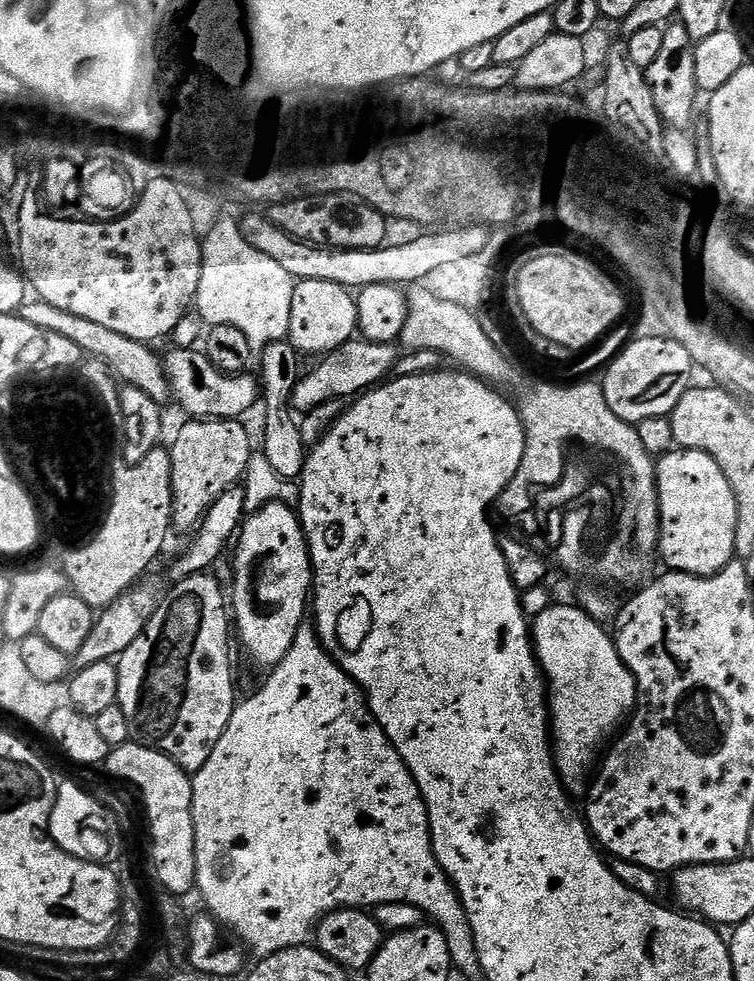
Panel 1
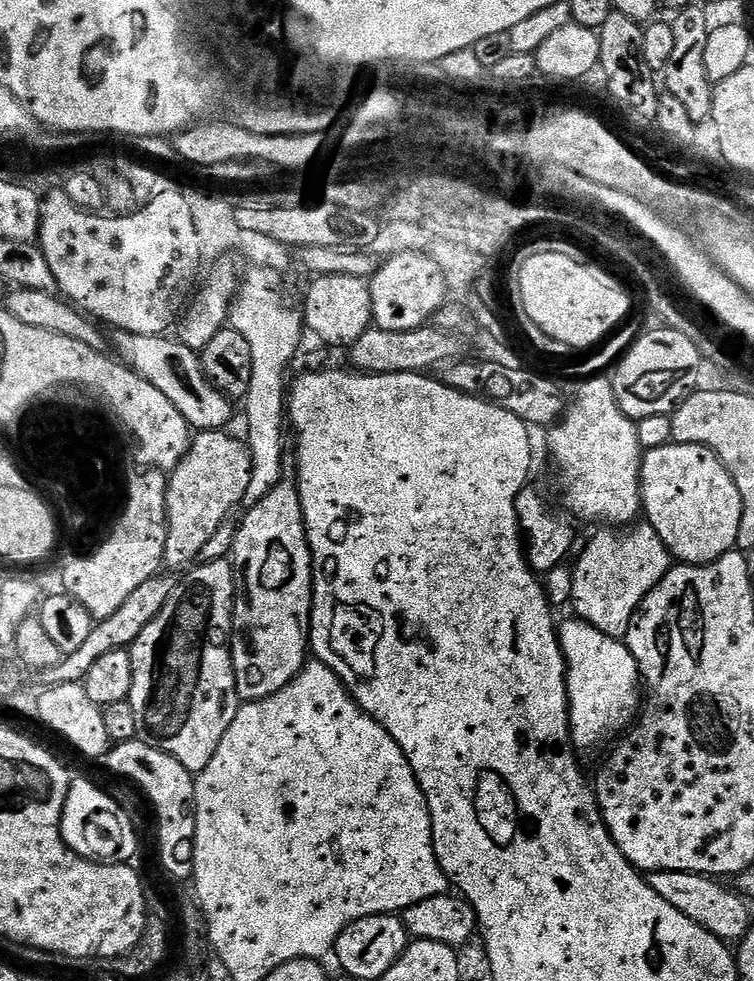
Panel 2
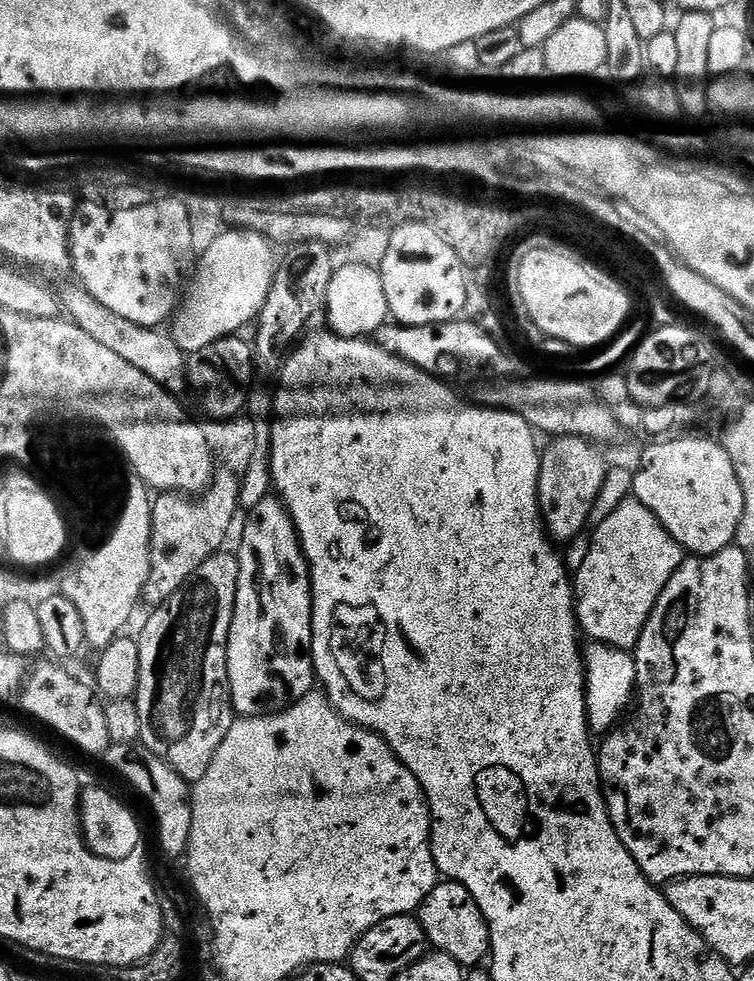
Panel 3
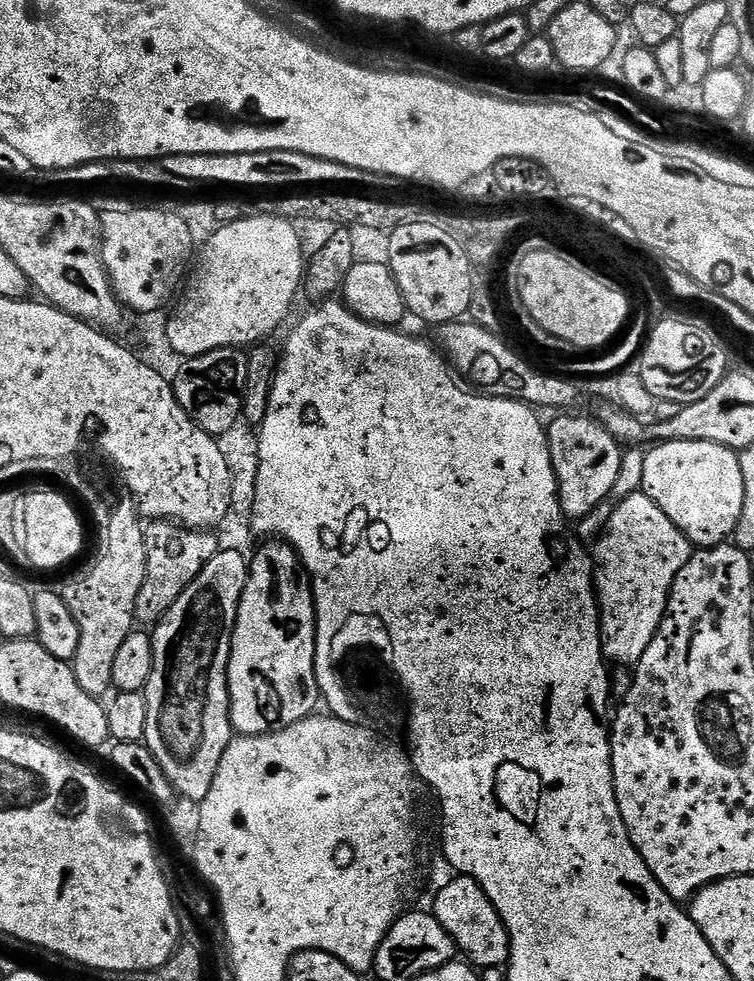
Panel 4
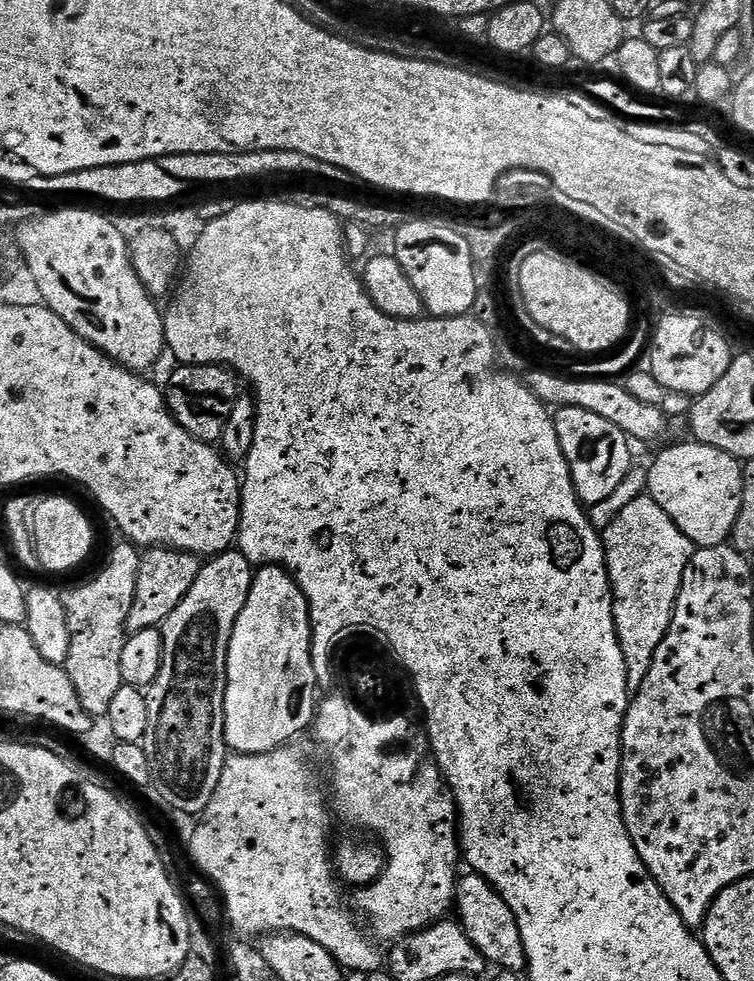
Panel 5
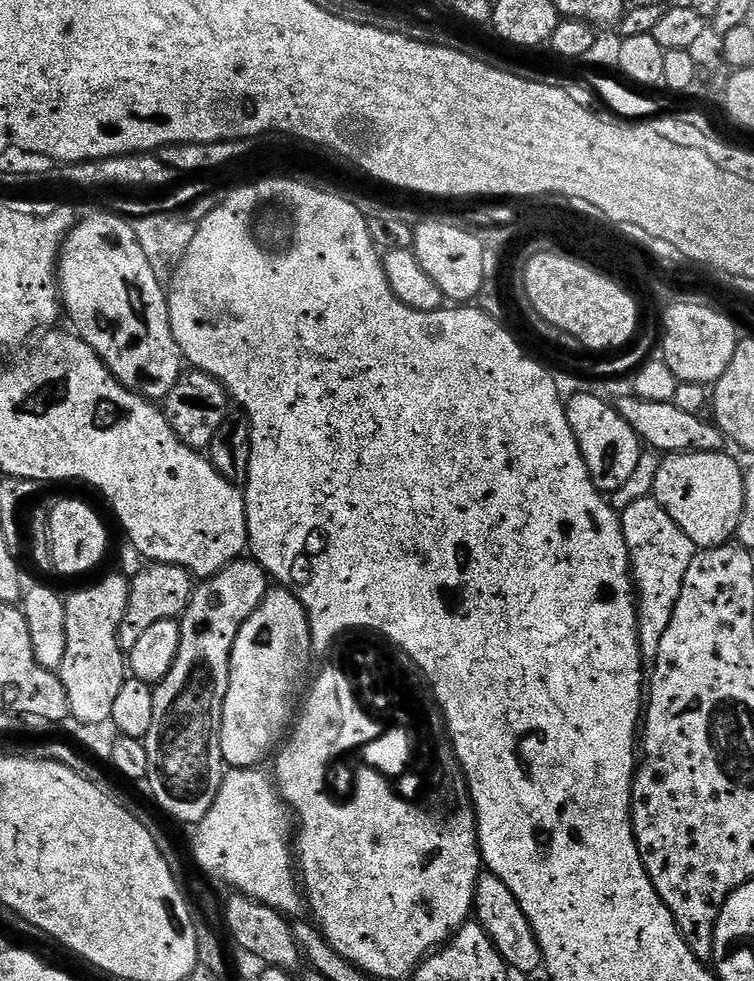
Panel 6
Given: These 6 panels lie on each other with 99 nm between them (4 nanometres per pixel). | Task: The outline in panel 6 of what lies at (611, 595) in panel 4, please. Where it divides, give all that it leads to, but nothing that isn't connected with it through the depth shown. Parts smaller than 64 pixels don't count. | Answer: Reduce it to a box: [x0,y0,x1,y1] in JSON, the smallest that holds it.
[621,496,698,663]

